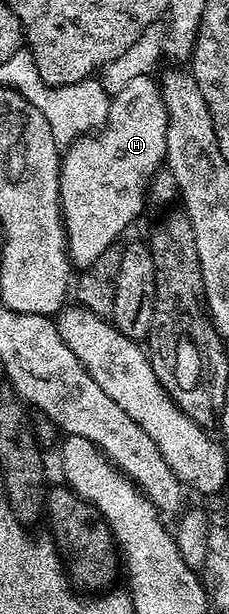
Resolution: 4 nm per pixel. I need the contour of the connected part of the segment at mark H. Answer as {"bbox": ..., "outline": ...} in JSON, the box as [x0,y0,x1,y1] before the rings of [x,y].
{"bbox":[61,75,168,271],"outline":[[[147,75],[130,80],[128,87],[111,96],[108,119],[101,129],[78,138],[61,154],[62,224],[66,227],[66,247],[70,250],[70,263],[75,270],[83,271],[95,263],[147,208],[150,181],[163,168],[168,143],[168,111],[164,107],[161,84],[154,79]]]}

